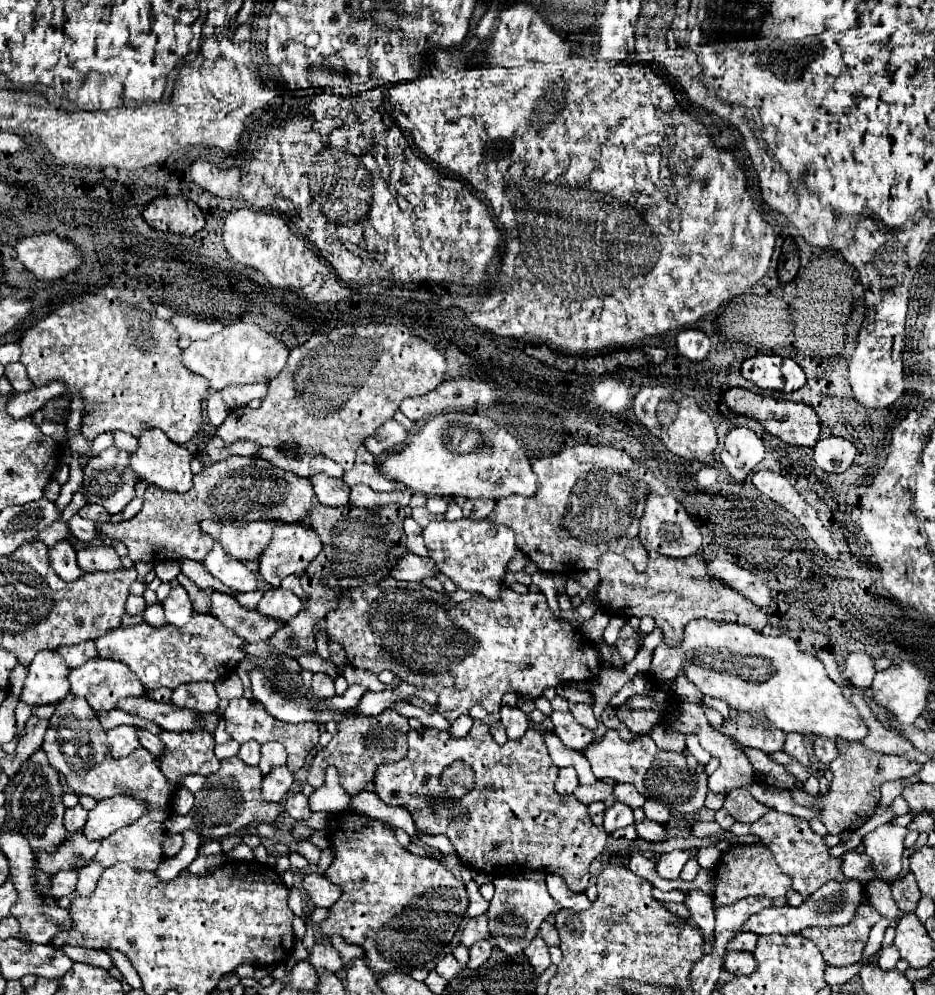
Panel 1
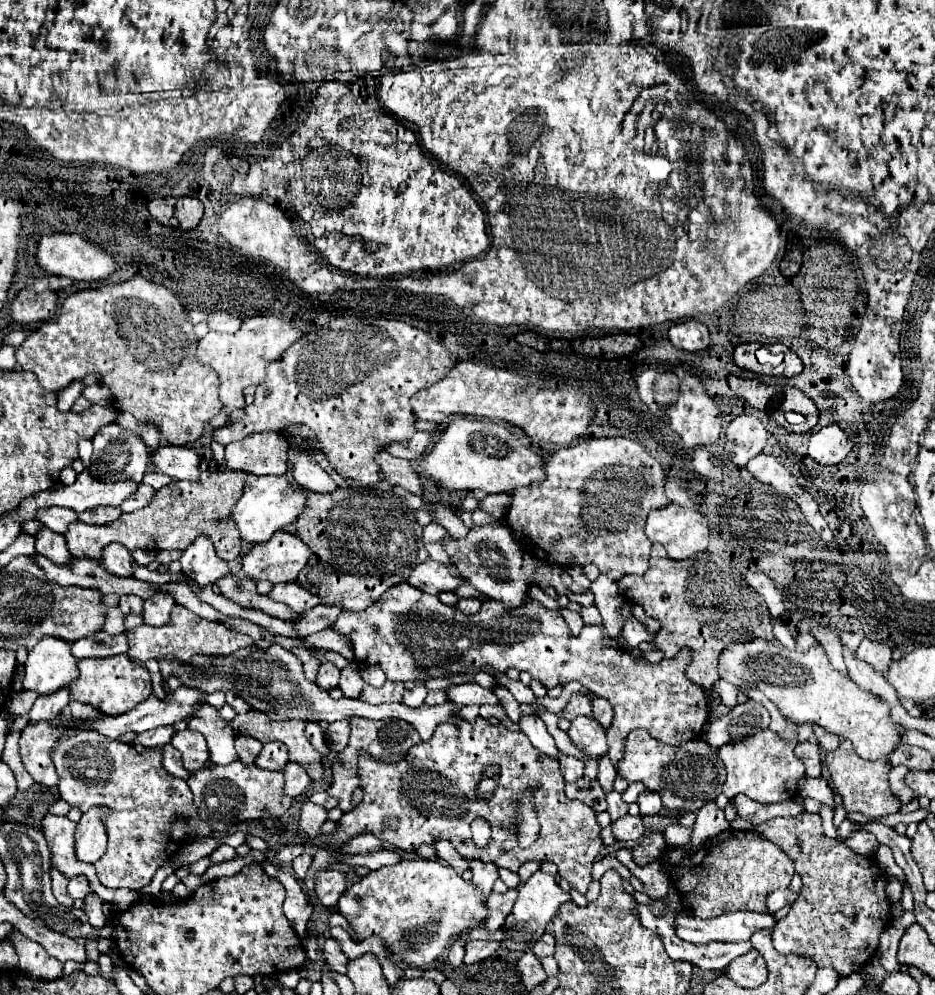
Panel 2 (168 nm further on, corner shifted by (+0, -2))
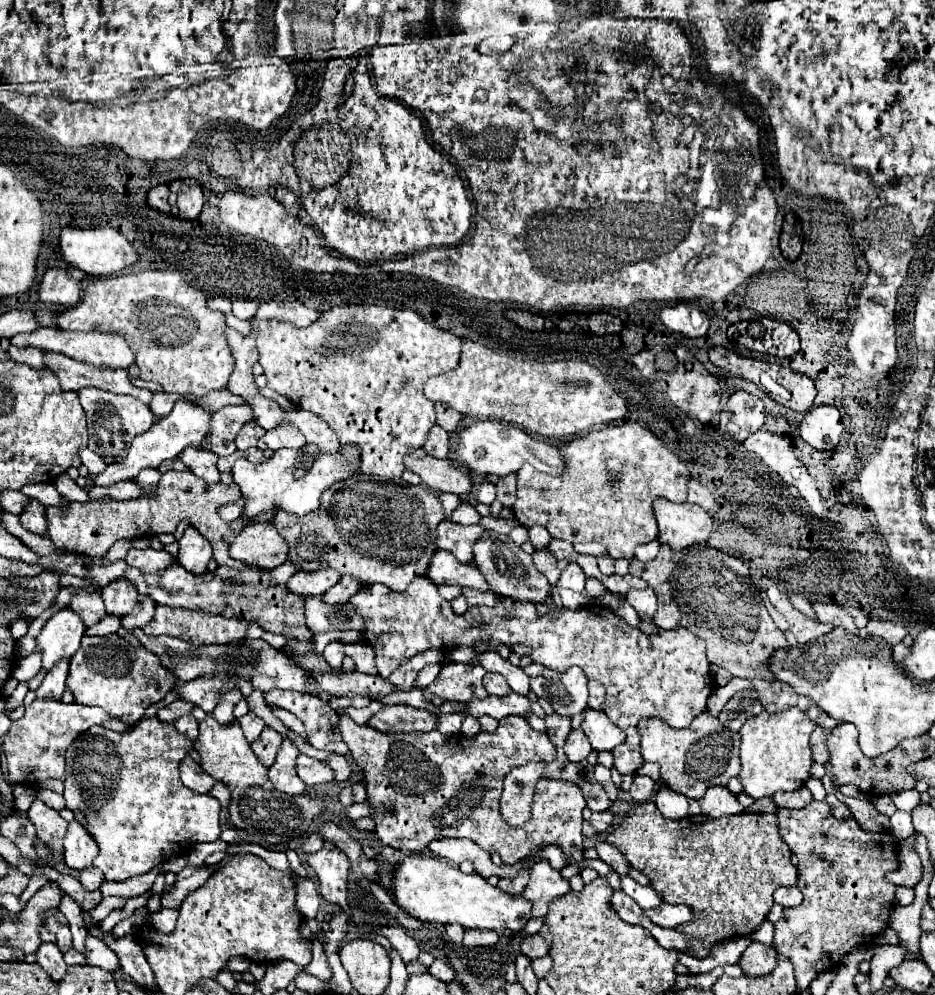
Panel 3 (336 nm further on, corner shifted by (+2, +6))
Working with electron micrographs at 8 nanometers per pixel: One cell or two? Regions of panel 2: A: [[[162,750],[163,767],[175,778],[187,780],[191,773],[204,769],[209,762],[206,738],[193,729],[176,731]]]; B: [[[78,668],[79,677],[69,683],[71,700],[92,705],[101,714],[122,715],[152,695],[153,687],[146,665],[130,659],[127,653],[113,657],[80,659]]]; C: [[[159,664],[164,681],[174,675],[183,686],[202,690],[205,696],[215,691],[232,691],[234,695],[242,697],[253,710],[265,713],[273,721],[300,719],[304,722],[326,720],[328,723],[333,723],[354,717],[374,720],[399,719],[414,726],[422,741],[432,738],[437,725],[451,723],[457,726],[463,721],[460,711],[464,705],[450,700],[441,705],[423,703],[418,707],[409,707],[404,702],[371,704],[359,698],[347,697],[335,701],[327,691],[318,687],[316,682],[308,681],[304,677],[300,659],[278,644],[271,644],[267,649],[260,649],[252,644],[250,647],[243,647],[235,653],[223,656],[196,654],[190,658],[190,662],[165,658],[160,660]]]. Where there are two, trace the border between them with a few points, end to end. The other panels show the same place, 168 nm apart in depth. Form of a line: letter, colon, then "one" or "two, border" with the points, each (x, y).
A: two, border (170, 743), (181, 755), (182, 765), (191, 772)
B: one
C: one

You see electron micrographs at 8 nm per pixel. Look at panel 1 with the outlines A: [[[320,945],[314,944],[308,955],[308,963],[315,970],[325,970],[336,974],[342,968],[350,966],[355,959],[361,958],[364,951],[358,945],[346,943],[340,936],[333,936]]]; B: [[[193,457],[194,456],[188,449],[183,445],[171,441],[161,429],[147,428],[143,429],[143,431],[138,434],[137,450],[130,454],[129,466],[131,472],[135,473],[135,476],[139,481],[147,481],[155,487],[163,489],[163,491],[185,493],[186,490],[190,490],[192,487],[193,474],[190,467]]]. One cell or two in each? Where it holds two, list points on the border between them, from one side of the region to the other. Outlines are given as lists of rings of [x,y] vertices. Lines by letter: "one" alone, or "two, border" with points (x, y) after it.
A: two, border (327, 942), (337, 952), (340, 960), (346, 966)
B: one

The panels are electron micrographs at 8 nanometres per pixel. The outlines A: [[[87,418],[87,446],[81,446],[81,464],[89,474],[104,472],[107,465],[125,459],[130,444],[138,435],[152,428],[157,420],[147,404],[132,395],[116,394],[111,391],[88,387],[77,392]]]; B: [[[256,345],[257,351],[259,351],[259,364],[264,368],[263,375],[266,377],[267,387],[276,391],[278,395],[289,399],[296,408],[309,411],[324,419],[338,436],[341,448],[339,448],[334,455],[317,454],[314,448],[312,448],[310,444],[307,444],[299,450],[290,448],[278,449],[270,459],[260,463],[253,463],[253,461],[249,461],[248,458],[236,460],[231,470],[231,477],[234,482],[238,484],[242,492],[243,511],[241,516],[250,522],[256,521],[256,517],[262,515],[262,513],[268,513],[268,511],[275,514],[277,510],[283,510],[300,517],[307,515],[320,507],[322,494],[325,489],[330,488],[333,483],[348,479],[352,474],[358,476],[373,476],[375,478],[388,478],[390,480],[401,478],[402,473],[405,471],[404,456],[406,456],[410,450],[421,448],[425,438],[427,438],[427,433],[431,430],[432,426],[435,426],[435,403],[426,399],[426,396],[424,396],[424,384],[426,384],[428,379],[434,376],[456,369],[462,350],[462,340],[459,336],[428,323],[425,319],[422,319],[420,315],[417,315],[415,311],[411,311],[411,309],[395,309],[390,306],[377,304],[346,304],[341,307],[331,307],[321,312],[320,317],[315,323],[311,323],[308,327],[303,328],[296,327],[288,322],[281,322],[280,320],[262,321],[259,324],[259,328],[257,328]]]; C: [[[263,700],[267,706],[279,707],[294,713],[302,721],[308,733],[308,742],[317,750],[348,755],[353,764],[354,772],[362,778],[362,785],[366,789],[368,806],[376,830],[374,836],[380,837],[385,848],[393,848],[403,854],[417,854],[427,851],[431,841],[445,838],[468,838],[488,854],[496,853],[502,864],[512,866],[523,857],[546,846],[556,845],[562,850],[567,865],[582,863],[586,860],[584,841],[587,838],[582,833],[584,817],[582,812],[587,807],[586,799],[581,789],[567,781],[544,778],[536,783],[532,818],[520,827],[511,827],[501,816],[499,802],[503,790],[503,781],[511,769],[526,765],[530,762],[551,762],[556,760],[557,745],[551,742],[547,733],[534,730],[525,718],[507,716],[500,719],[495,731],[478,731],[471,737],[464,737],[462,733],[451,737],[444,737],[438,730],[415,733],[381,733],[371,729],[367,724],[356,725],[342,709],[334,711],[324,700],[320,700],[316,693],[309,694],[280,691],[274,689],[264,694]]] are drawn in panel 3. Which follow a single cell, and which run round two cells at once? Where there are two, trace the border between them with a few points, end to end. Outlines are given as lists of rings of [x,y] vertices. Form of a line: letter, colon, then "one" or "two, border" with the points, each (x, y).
A: two, border (87, 445), (97, 454), (107, 464)
B: two, border (341, 448), (352, 445), (358, 451), (359, 462), (355, 473)
C: two, border (337, 711), (338, 730), (347, 747), (348, 754)

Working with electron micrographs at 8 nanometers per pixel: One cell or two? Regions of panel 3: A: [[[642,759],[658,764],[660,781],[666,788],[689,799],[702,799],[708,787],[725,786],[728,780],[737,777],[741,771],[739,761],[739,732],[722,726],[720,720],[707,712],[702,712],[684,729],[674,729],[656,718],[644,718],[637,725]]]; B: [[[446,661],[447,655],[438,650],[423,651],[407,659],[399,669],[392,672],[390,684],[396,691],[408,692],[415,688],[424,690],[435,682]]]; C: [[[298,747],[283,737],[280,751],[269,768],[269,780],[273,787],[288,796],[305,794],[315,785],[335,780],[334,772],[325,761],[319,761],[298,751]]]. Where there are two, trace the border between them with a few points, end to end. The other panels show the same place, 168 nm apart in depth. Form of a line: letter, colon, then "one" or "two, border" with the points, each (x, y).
A: one
B: two, border (441, 664), (439, 662), (426, 664), (415, 676), (415, 687)
C: two, border (300, 753), (295, 759), (295, 771), (307, 789)

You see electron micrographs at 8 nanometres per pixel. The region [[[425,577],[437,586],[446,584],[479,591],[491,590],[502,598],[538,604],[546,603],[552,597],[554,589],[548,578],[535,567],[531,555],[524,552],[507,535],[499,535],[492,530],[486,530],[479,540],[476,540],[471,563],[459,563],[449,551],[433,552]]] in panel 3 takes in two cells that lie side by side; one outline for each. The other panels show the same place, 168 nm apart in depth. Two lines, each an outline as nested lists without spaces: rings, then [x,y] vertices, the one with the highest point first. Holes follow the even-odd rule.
[[[486,530],[480,535],[473,546],[473,564],[486,578],[489,590],[502,598],[544,604],[552,597],[554,586],[535,567],[533,557],[524,552],[507,535],[499,535],[492,530]]]
[[[449,551],[433,552],[425,577],[437,586],[446,584],[479,591],[489,590],[486,578],[480,574],[473,562],[459,563]]]

